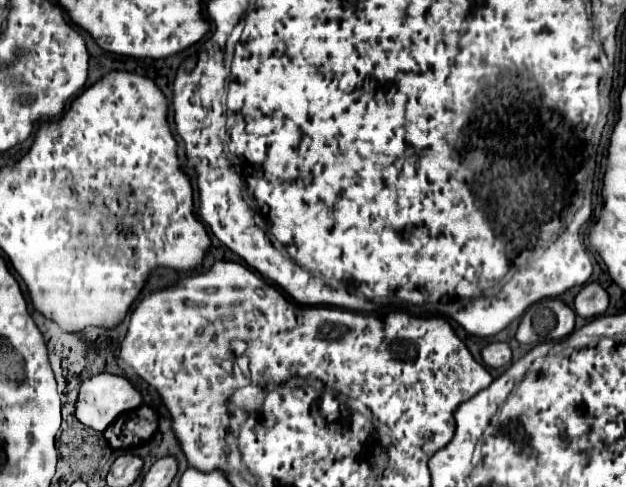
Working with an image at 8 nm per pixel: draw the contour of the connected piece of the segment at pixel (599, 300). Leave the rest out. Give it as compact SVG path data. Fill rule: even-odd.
M590 282L578 292L578 296L574 300L574 306L576 306L578 316L584 316L584 318L600 316L608 308L608 294L600 284Z

